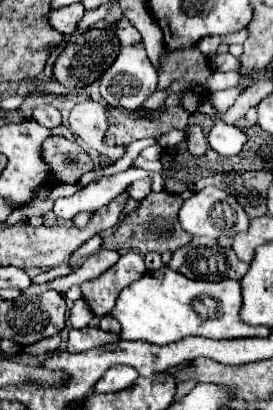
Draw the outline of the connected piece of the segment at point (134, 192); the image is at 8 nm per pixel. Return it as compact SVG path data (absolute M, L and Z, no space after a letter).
M146 177L142 181L134 181L126 191L132 199L144 199L148 193L152 193L152 179Z

